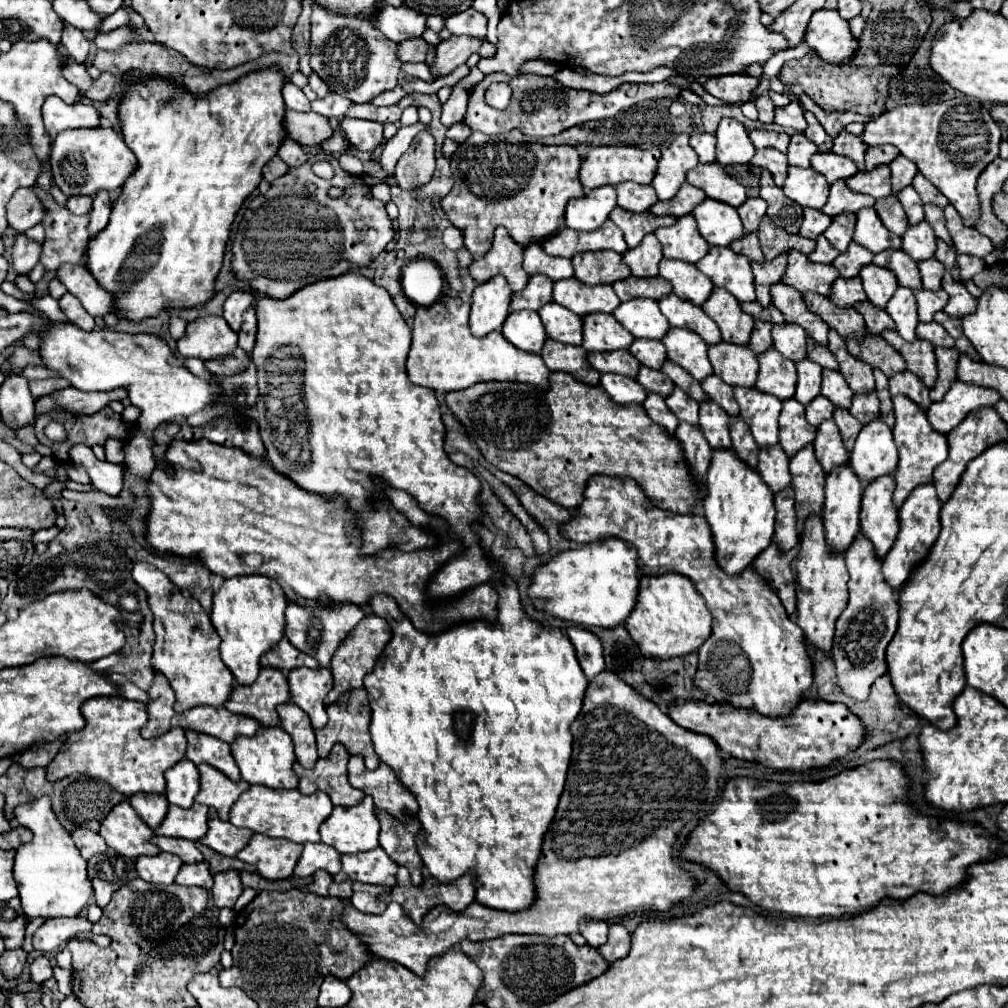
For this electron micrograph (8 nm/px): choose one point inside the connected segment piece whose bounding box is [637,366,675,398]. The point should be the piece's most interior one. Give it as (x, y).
(655, 381)

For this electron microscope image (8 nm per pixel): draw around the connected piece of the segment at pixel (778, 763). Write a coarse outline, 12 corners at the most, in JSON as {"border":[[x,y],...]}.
{"border":[[703,700],[669,718],[773,770],[827,766],[865,738],[847,706],[779,718]]}

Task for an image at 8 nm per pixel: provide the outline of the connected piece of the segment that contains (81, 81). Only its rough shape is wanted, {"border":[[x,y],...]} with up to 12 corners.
{"border":[[63,58],[63,76],[79,90],[91,86],[83,64]]}

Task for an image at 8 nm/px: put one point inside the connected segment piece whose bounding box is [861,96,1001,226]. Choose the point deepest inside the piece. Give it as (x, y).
(951, 142)

